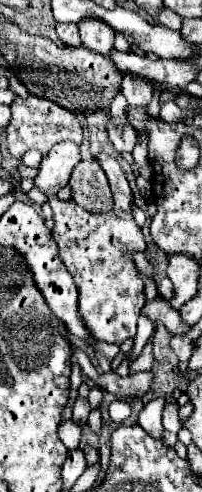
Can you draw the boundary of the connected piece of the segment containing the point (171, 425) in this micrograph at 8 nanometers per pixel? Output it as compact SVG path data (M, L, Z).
M167 405L163 409L163 427L171 433L177 433L183 427L179 421L179 415L177 415L177 405Z

